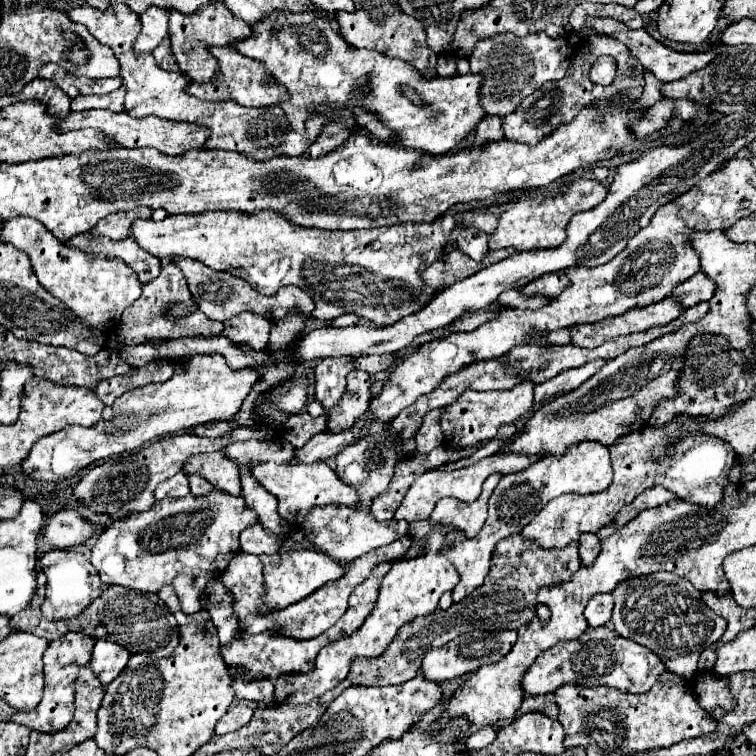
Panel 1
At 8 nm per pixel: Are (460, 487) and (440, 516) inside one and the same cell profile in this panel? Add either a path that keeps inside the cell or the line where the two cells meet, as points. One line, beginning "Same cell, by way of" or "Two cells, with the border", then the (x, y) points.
Two cells, with the border (430, 519), (436, 504), (441, 499), (458, 499), (465, 503), (475, 502), (482, 495), (483, 485), (488, 476), (491, 476), (493, 473), (503, 475)

